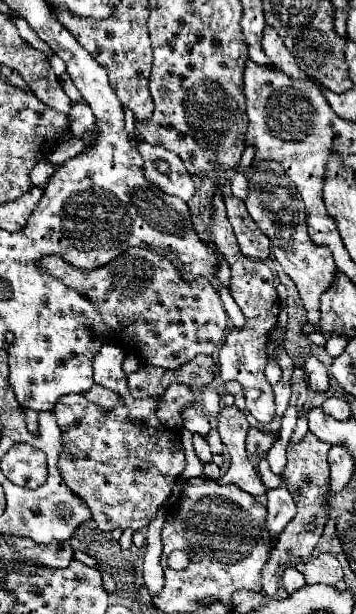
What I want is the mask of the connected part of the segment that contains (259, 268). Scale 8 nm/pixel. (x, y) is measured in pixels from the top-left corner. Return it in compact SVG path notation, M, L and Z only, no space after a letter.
M218 190L214 192L214 218L212 218L210 228L212 228L212 238L214 238L216 250L226 258L226 262L230 264L230 270L232 270L232 282L230 282L232 298L246 318L246 324L244 324L242 330L232 330L224 338L224 344L220 348L220 354L218 354L220 376L222 376L224 382L238 380L244 386L244 392L246 392L246 410L258 422L268 424L274 418L276 406L274 406L272 386L264 378L264 368L266 368L266 362L268 362L266 344L268 344L268 336L270 336L272 328L276 326L276 320L278 320L278 314L280 314L280 298L276 296L274 276L272 276L272 270L264 262L246 258L240 252L236 236L232 232L232 226L226 218L222 194Z

